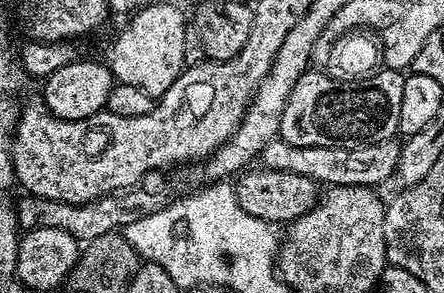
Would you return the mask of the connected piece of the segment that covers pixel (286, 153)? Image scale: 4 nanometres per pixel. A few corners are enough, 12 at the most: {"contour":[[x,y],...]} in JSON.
{"contour":[[395,137],[345,146],[275,138],[260,160],[328,186],[374,188],[393,177]]}

